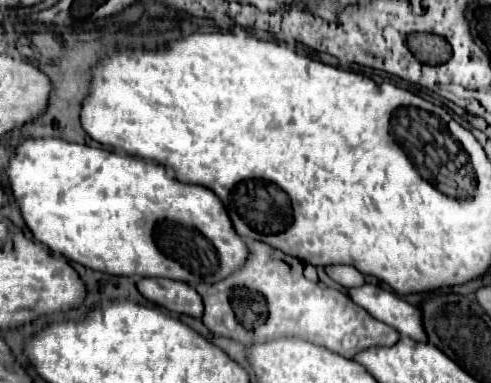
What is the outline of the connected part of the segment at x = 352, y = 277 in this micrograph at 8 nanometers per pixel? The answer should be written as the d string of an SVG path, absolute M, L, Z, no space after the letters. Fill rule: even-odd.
M326 266L326 274L342 284L344 288L354 288L354 286L362 286L364 284L364 276L352 268L352 266Z

